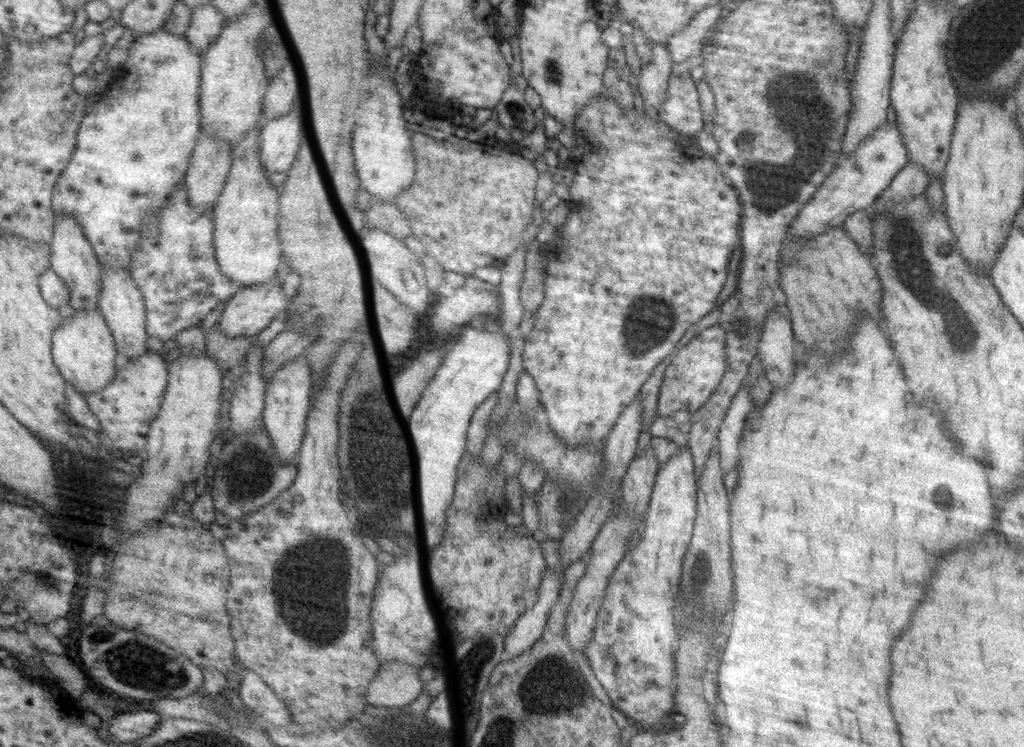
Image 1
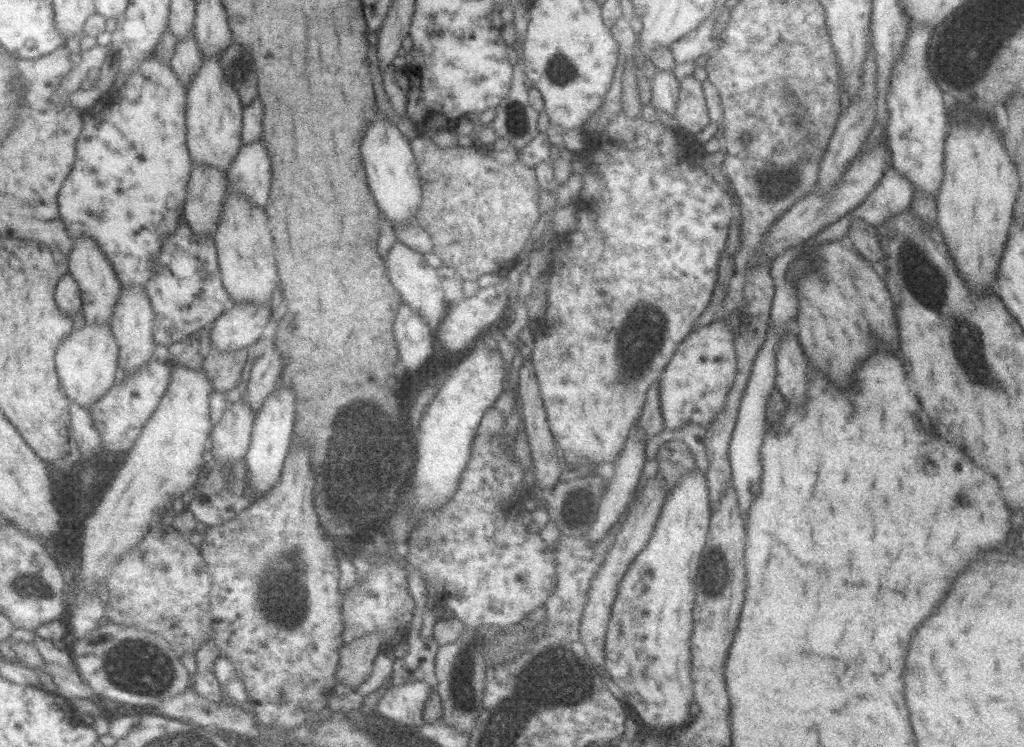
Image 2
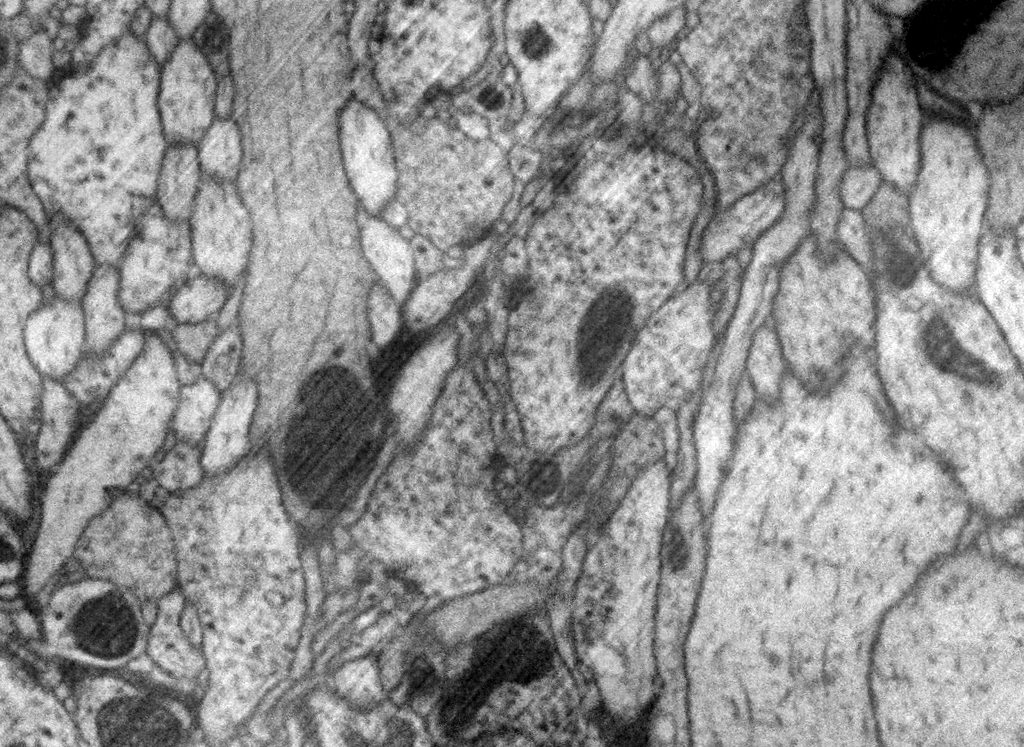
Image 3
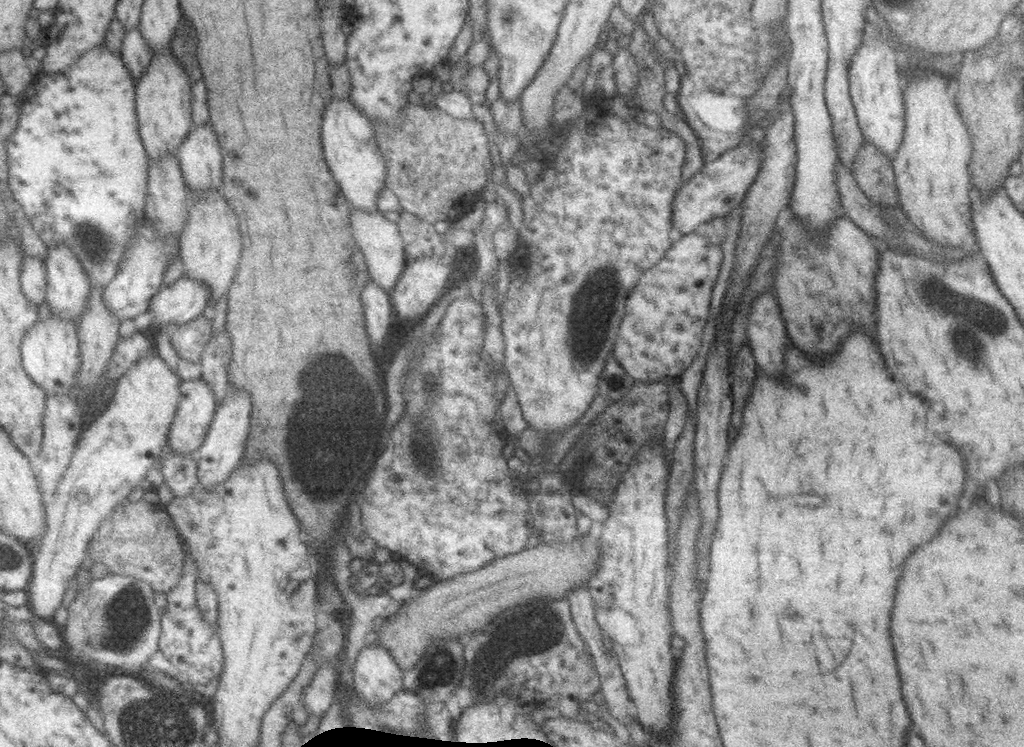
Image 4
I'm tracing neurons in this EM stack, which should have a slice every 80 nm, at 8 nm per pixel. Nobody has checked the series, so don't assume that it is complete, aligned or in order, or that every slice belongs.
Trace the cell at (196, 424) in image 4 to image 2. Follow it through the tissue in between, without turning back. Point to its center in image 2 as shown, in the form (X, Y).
(230, 438)

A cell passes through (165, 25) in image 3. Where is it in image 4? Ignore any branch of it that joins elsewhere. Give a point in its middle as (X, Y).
(134, 51)

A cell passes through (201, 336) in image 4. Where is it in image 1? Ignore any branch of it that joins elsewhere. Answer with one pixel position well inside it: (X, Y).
(228, 353)

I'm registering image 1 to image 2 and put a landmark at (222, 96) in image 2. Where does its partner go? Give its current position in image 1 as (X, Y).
(243, 80)

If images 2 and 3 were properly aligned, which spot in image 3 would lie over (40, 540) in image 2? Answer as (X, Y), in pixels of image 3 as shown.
(4, 499)

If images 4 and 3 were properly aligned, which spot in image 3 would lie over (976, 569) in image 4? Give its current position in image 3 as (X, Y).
(963, 628)

